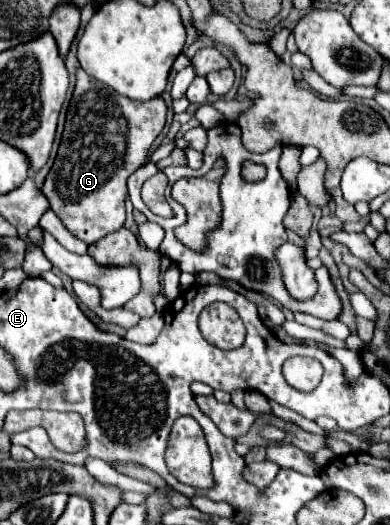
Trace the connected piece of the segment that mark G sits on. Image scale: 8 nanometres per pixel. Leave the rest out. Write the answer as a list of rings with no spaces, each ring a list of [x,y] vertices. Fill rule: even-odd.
[[[78,69],[58,155],[42,185],[44,197],[72,235],[92,245],[124,225],[126,179],[146,163],[148,151],[164,125],[166,103],[162,97],[134,101]]]

